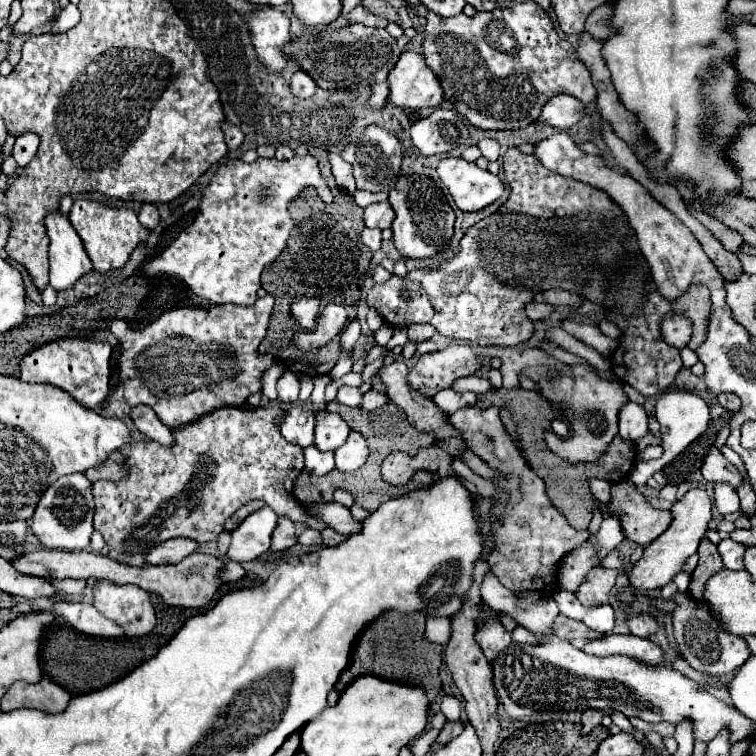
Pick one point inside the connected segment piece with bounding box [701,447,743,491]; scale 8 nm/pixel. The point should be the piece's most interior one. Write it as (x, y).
(716, 469)

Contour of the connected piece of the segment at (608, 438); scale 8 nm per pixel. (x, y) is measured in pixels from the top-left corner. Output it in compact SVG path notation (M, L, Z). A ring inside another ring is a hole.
M587 365L579 367L565 367L555 379L541 381L541 395L551 399L559 405L565 415L559 415L565 419L571 427L569 439L559 439L555 433L545 433L545 441L553 453L557 453L561 459L577 463L577 461L595 461L599 453L605 451L605 447L613 441L619 429L619 411L629 401L619 381L607 381L595 375Z

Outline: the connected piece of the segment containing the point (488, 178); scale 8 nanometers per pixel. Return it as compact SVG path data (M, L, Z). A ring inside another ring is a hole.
M461 157L441 159L437 173L461 211L479 211L503 195L503 181L497 175Z

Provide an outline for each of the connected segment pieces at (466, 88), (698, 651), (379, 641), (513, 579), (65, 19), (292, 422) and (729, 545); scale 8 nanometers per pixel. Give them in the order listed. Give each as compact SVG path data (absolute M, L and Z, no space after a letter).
M533 3L479 11L473 17L465 13L441 17L427 11L425 19L423 57L437 75L445 99L477 129L523 129L559 93L571 95L583 105L597 99L591 75L575 57L573 45L559 35L547 11Z
M677 593L673 599L679 603L679 607L673 611L673 627L675 627L675 639L679 645L679 651L683 653L683 659L697 671L721 677L727 673L733 673L739 669L749 657L749 645L743 637L731 635L719 627L719 623L709 613L709 607L705 603L693 601L689 593Z
M397 611L381 615L381 619L375 619L369 625L369 629L365 629L365 633L361 635L361 641L357 641L357 647L353 651L353 663L349 665L349 671L341 675L335 689L343 693L357 677L375 675L385 681L423 687L429 701L437 699L441 693L439 667L443 663L443 647L429 643L423 633L425 633L425 615L409 617Z
M467 405L451 413L451 423L471 451L475 451L491 467L501 469L509 475L509 481L499 483L505 493L499 495L497 505L491 509L491 521L497 525L495 519L501 519L499 527L495 527L495 547L489 555L491 573L495 573L495 577L513 593L519 593L523 589L541 591L549 587L555 581L561 557L565 557L585 539L589 539L589 533L573 529L563 519L563 515L553 509L545 495L543 481L527 467L525 459L513 445L497 407L479 409L475 405Z
M69 3L69 5L67 5L67 7L63 7L63 9L59 11L59 15L55 17L55 23L53 23L51 33L71 29L71 27L73 27L73 25L79 21L79 17L81 17L81 11L77 9L77 5Z
M295 405L289 409L287 419L281 425L281 435L297 443L299 447L311 447L313 445L313 427L315 427L315 415L303 405Z
M723 539L719 543L719 553L721 553L721 559L725 563L727 569L731 571L743 571L745 565L743 565L743 553L745 553L745 545L743 543L735 543L731 539Z

